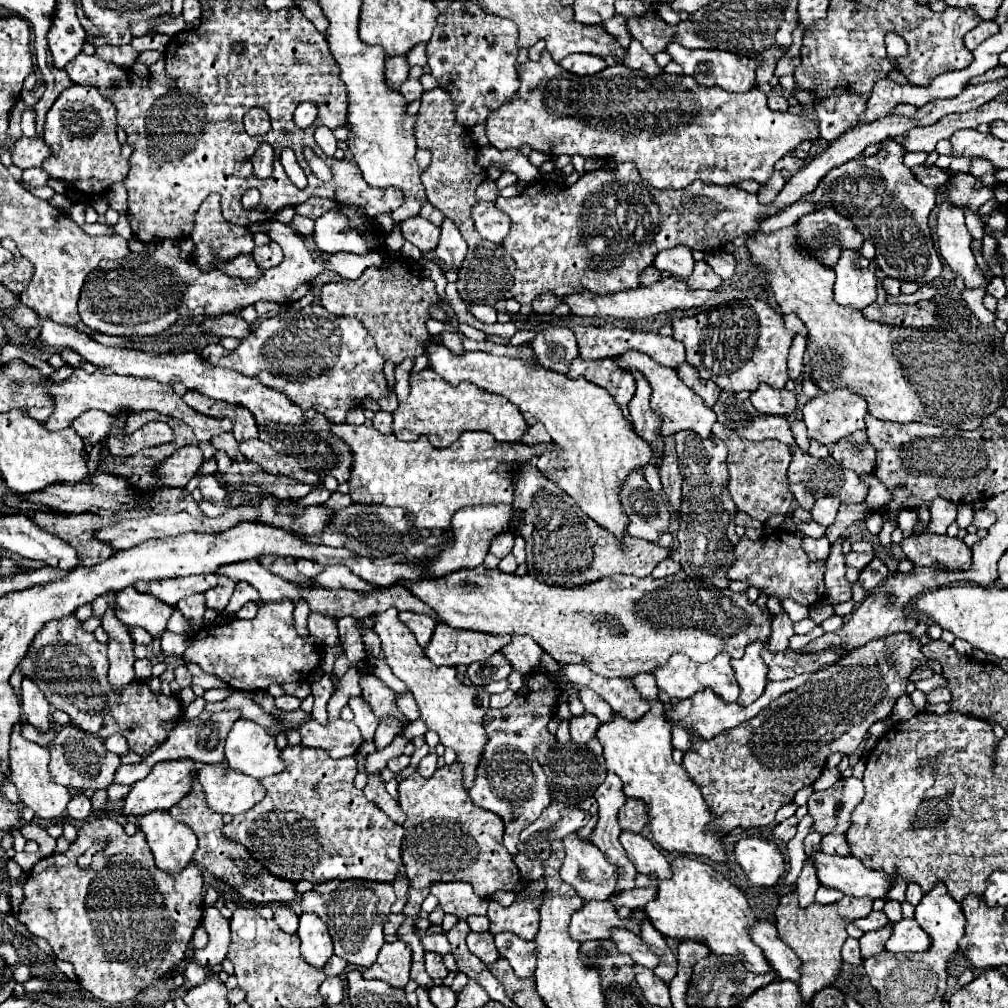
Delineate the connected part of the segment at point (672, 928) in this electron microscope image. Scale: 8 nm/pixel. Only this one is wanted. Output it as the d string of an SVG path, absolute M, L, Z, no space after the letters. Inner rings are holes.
M677 856L671 862L671 872L673 876L667 882L659 882L657 896L645 906L645 914L651 924L663 936L677 940L697 940L707 944L707 948L719 956L733 956L755 974L769 972L771 966L767 958L763 956L761 948L753 944L747 932L747 926L755 922L755 916L743 892L713 866L687 856Z

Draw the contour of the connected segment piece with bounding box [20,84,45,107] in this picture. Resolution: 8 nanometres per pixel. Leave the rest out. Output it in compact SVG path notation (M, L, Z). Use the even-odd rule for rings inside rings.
M45 84L39 86L36 91L35 89L31 91L22 91L20 97L27 107L33 107L39 101L44 91Z

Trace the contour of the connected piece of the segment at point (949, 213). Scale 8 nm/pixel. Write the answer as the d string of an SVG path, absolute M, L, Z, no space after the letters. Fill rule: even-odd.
M943 202L937 218L937 236L939 236L941 256L945 258L953 274L961 274L965 282L965 290L987 286L987 278L981 274L969 246L971 234L965 226L963 210Z

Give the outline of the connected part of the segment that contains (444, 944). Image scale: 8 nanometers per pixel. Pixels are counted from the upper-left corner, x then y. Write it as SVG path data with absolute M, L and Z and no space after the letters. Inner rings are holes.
M445 934L423 936L423 938L421 938L421 946L423 946L423 950L429 950L429 952L437 952L437 954L447 954L447 952L451 952L449 940L447 940L447 936L445 936Z

